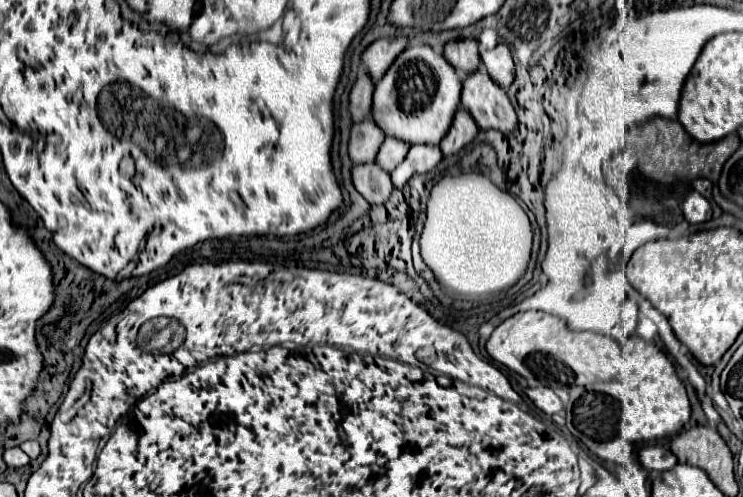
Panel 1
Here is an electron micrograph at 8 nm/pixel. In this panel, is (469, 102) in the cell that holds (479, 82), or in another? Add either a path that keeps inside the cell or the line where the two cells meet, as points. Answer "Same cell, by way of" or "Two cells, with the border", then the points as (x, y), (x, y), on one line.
Same cell, by way of (471, 101)

